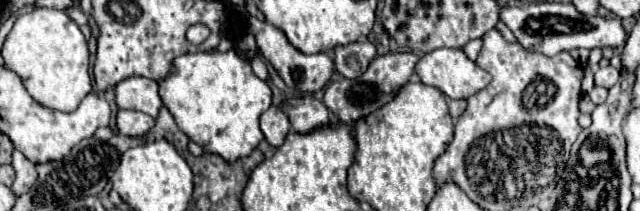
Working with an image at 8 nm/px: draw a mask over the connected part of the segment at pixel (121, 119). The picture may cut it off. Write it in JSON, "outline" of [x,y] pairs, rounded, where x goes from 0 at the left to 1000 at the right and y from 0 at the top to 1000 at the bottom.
{"outline":[[[188,521],[181,588],[184,588],[184,626],[194,645],[225,645],[228,626],[238,616],[241,597],[241,559],[225,540],[225,531],[209,531],[209,521]]]}

